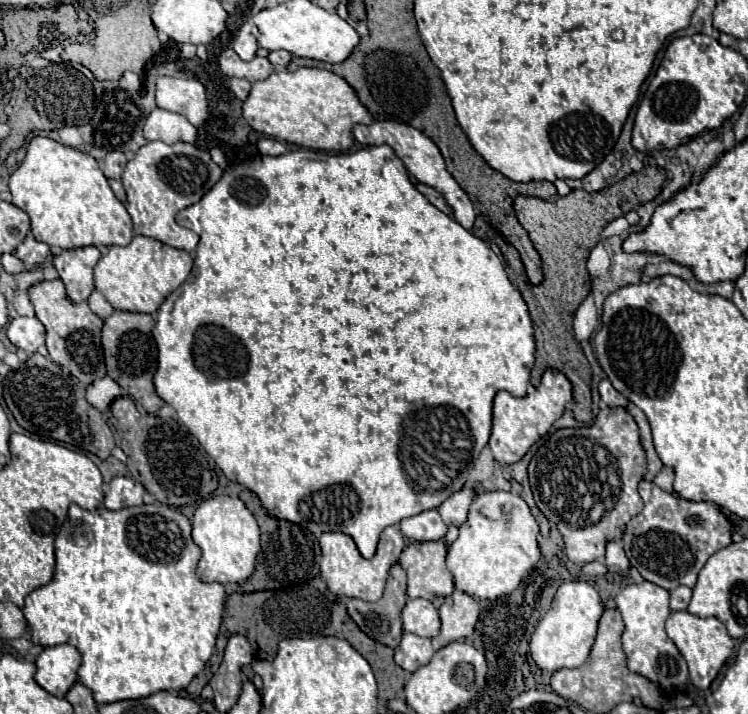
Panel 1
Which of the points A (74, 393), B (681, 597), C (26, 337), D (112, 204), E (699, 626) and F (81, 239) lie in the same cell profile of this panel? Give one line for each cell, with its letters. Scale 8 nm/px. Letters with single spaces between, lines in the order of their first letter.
A
B
C
D F
E

